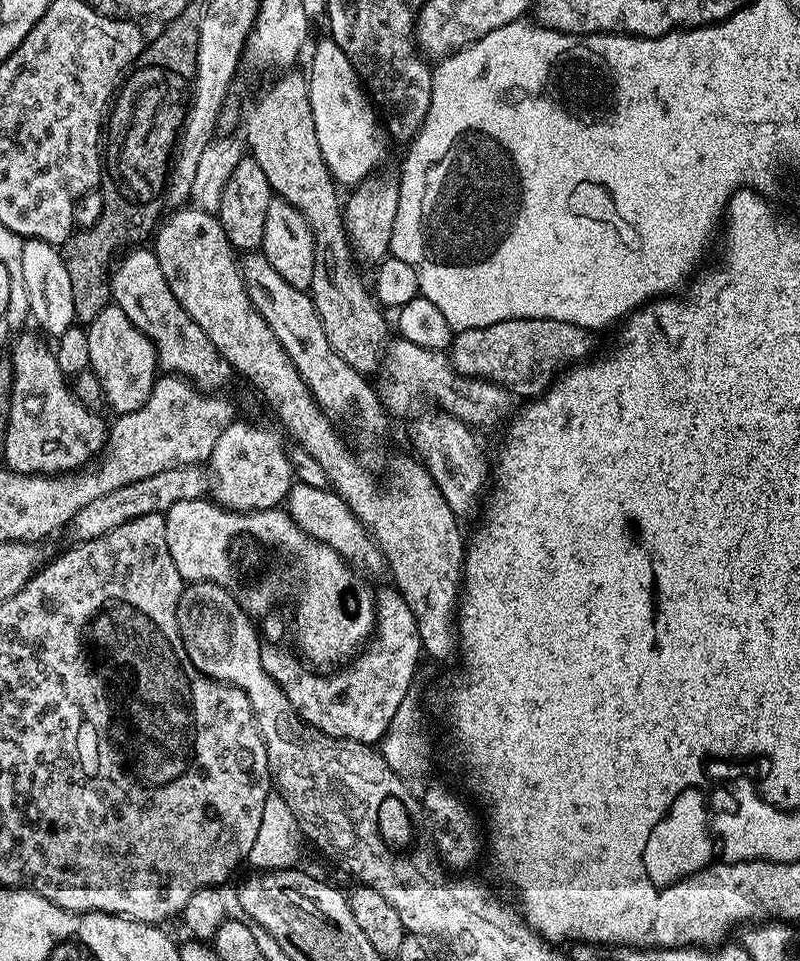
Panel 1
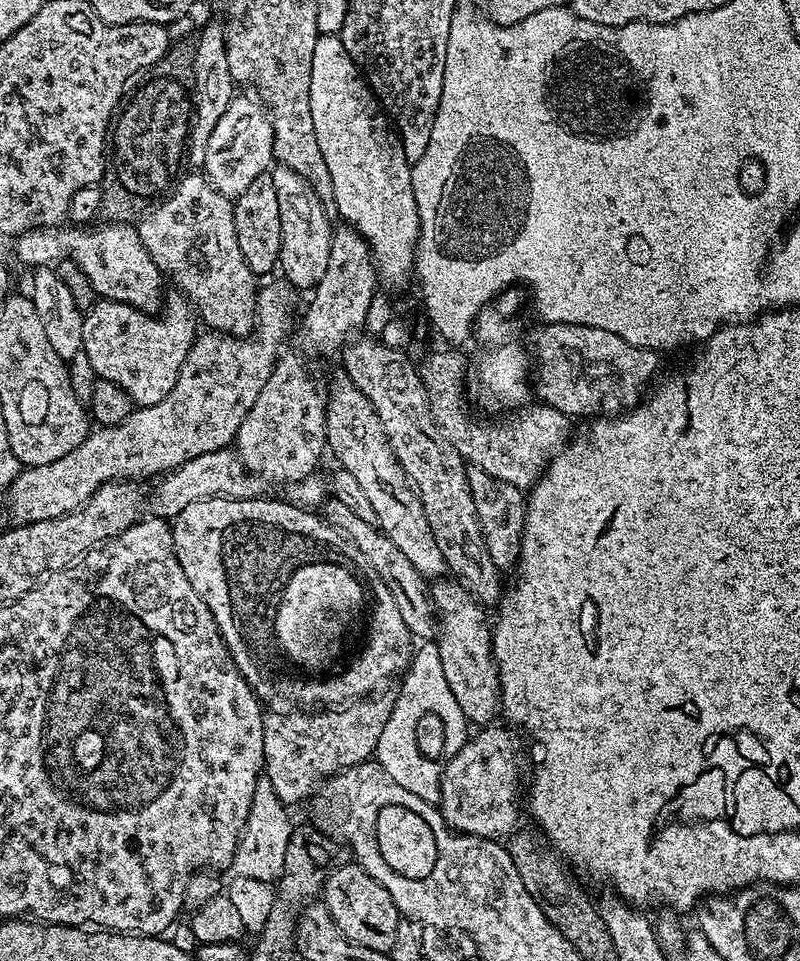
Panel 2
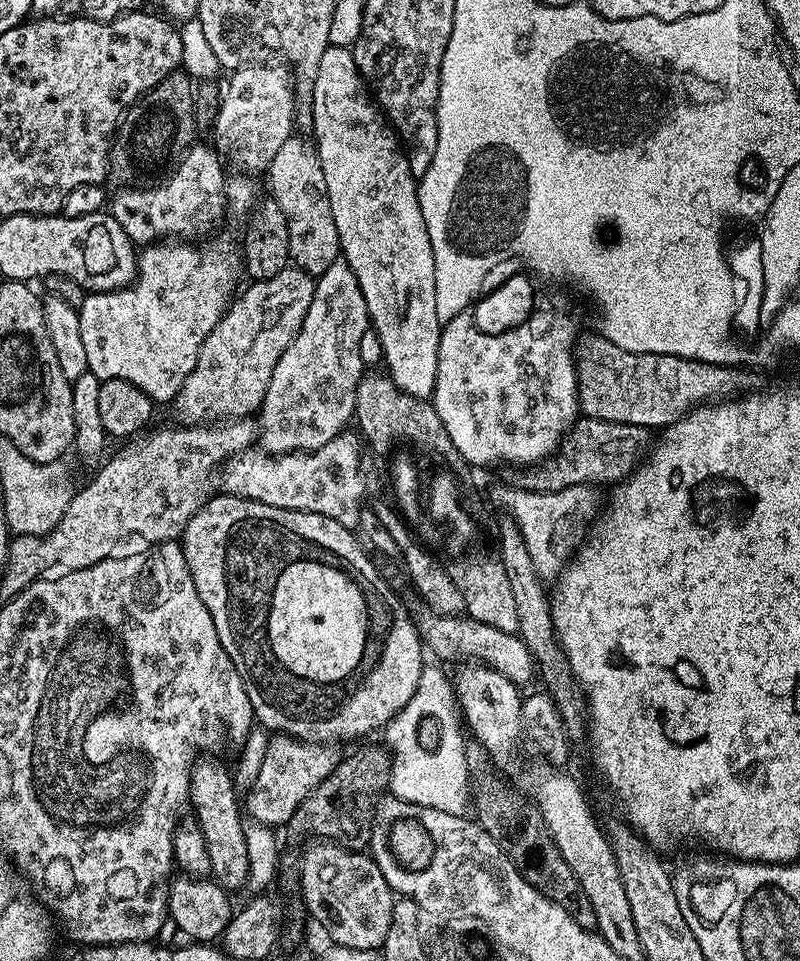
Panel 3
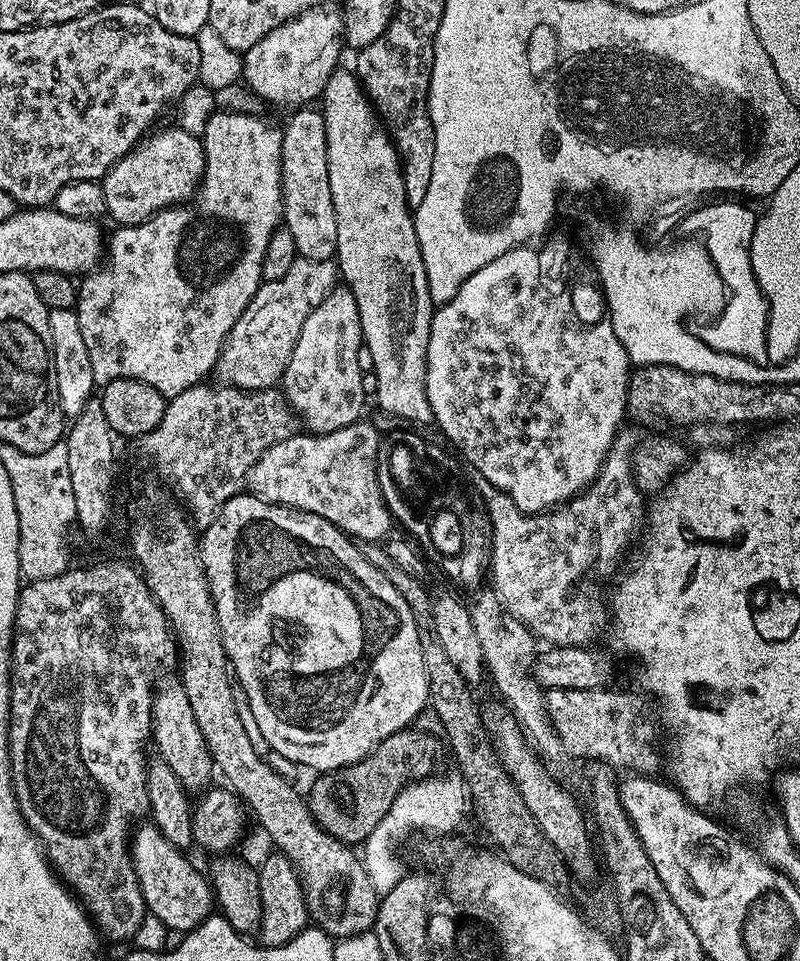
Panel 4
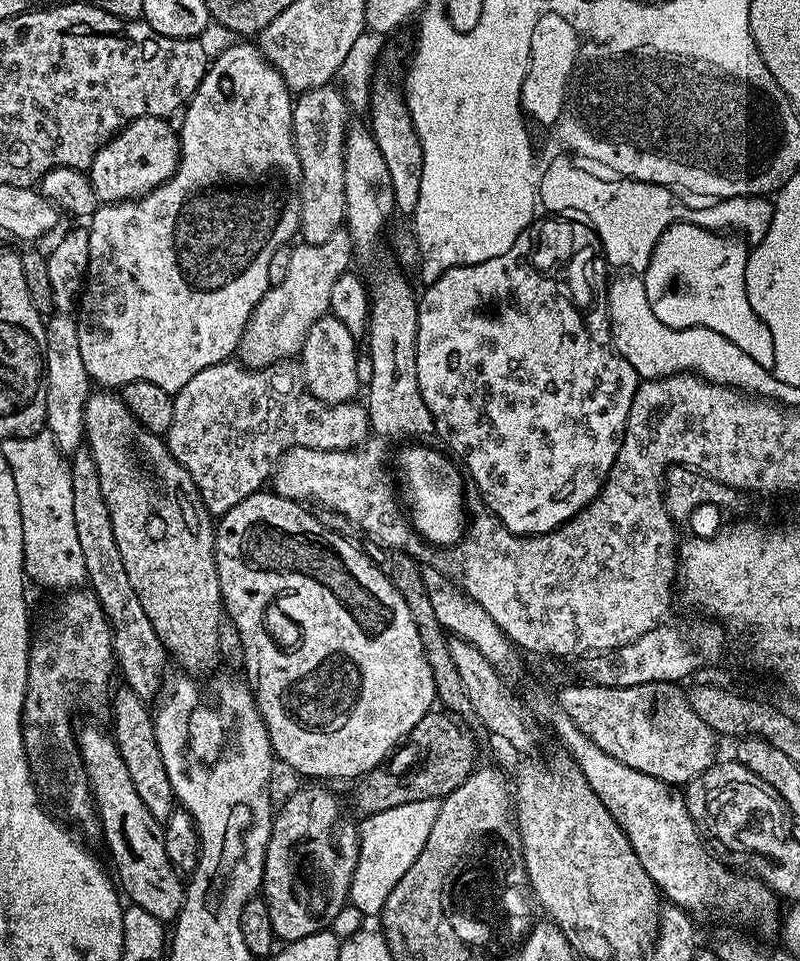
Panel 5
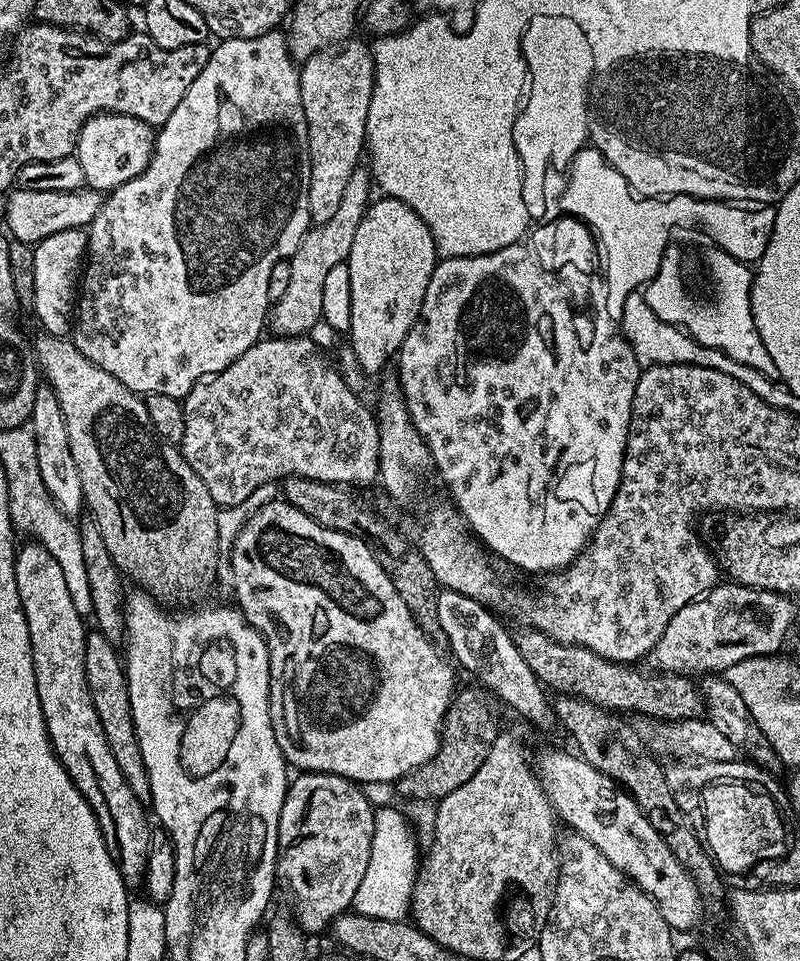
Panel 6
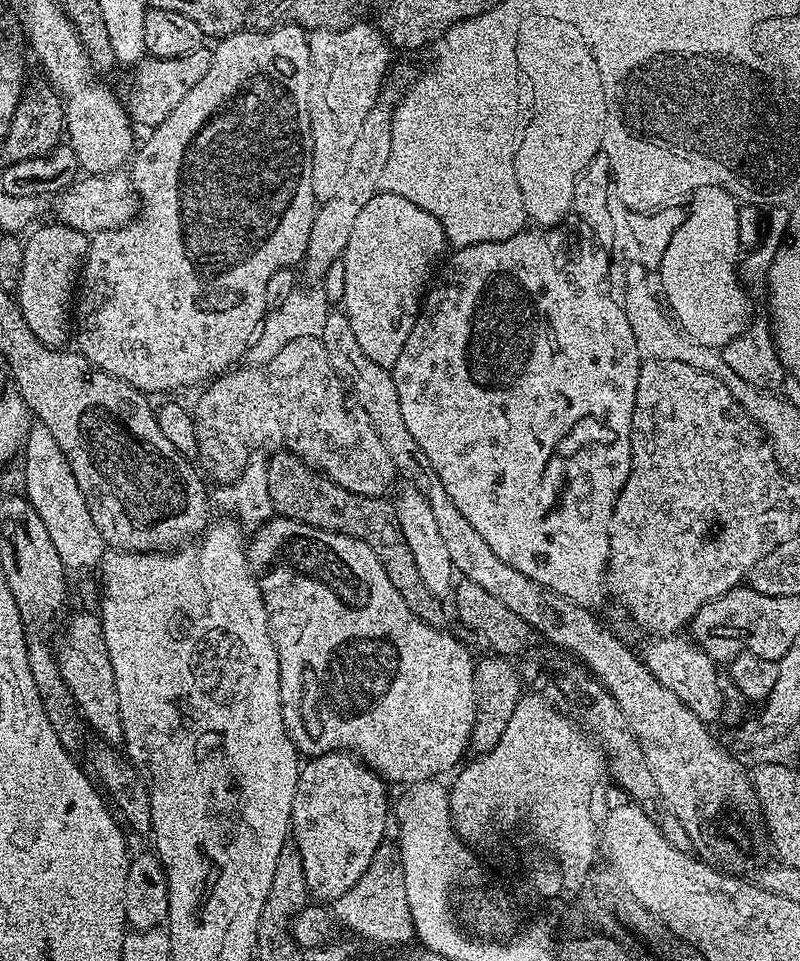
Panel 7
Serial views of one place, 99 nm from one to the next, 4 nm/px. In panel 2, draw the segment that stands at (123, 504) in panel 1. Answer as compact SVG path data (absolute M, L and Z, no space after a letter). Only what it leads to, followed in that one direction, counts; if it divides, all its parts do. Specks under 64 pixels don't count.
M231 447L219 448L210 454L198 454L198 458L190 458L172 471L163 473L153 483L156 485L153 486L152 493L149 496L147 493L146 508L153 516L174 518L194 502L219 496L227 496L233 500L255 497L257 495L255 483L257 484L257 481L244 469L243 462Z

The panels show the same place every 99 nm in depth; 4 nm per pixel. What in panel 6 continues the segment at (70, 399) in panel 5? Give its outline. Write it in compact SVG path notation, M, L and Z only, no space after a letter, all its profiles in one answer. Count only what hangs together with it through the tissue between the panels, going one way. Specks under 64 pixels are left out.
M47 386L37 387L30 423L34 430L34 438L37 440L38 469L39 473L42 474L42 481L45 483L46 490L57 507L64 512L65 516L76 518L76 515L82 512L82 509L85 507L82 482L78 478L78 466L74 466L74 454L70 454L70 442L66 434L66 418L62 418L62 406L58 406L58 398L52 388Z

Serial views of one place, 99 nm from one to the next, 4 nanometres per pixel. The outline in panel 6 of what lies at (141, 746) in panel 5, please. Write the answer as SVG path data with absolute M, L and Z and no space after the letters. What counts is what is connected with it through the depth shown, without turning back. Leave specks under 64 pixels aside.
M99 630L89 631L87 637L84 669L94 710L98 710L98 722L102 722L102 731L106 734L106 742L110 742L114 762L118 762L118 770L122 770L126 782L130 782L130 790L134 790L138 799L151 801L150 778L142 762L142 750L138 750L138 738L134 734L134 718L130 710L130 694L124 677L121 653L117 645L106 639Z

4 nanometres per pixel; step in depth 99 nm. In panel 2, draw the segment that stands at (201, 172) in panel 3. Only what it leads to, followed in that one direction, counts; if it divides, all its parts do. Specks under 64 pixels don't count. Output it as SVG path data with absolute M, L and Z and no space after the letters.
M203 174L179 177L178 183L164 199L139 217L136 233L142 238L142 246L154 258L154 262L165 273L172 275L179 291L186 297L195 315L208 323L209 329L237 338L244 338L256 327L256 294L258 277L246 266L242 250L238 250L238 234L234 234L233 201L218 194L208 177Z

